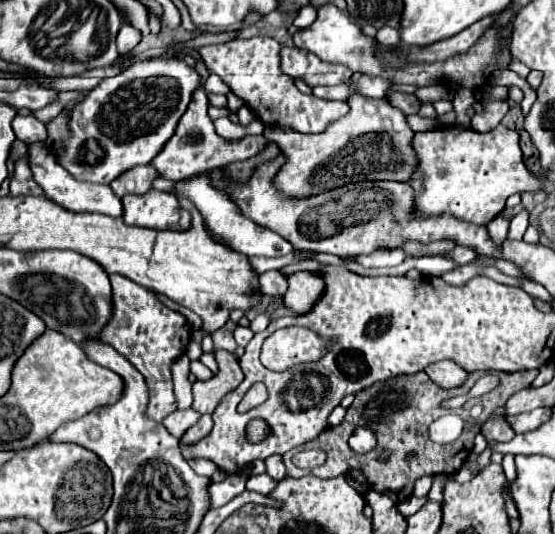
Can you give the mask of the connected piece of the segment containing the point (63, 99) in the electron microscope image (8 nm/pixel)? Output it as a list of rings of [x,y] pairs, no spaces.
[[[64,91],[64,93],[60,93],[60,99],[58,99],[56,103],[52,103],[52,105],[48,105],[48,107],[44,107],[44,109],[32,111],[32,115],[34,115],[38,121],[42,121],[42,123],[50,123],[56,115],[60,115],[60,111],[62,111],[64,105],[68,103],[68,99],[76,99],[76,95],[78,95],[78,91]]]

